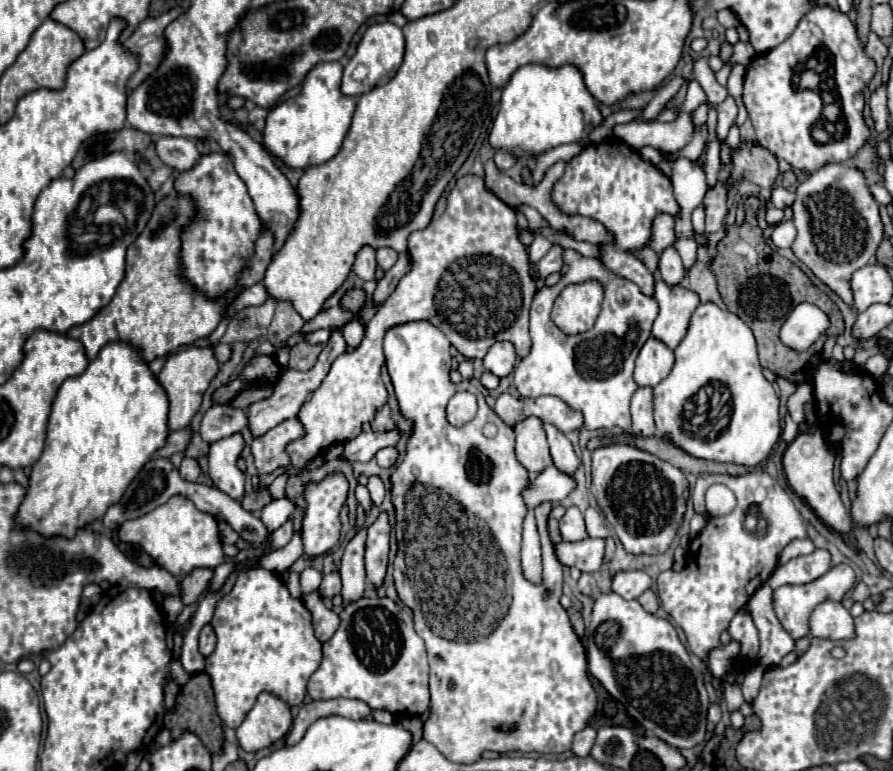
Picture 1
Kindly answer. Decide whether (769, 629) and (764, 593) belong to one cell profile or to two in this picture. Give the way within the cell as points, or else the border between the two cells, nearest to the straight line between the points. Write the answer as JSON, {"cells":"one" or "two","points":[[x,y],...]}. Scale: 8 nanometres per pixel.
{"cells":"one","points":[[759,621]]}

